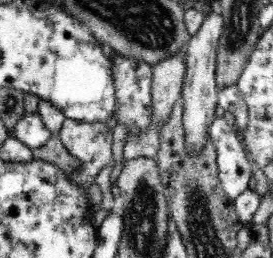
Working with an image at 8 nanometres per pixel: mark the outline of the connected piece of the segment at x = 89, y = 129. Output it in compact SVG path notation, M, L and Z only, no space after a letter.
M67 117L58 135L67 151L82 163L80 170L67 173L68 179L87 190L99 172L113 161L113 130L99 121L85 123Z

